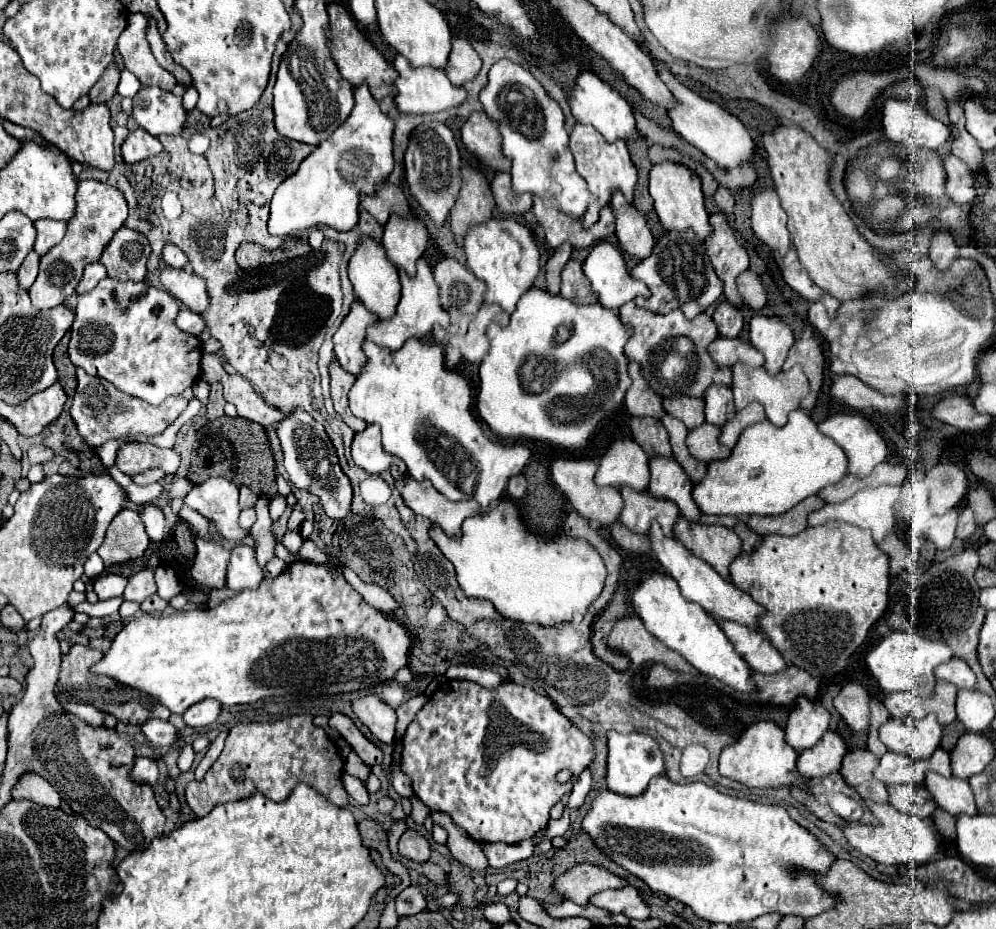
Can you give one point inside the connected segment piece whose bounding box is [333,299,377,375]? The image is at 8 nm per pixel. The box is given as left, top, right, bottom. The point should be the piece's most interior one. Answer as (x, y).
(348, 339)

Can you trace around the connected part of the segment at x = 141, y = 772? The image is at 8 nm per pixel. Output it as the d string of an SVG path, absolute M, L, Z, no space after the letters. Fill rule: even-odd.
M137 757L135 767L131 771L131 777L135 781L139 781L139 783L147 783L147 785L155 787L157 785L157 777L159 777L155 759L151 759L151 757Z

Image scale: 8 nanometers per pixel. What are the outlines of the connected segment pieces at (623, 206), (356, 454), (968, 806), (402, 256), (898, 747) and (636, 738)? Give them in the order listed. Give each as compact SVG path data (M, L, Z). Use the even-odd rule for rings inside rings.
M613 193L611 197L613 213L617 219L617 239L621 243L621 249L625 249L635 259L645 259L651 253L653 247L653 235L647 225L647 217L633 205L627 203L621 193Z
M367 425L365 431L355 433L353 443L351 443L351 455L353 455L353 461L371 475L381 473L381 471L389 469L391 465L405 469L405 465L399 457L385 453L377 425Z
M929 771L925 775L925 787L933 795L935 803L941 809L949 811L951 815L959 815L959 813L975 815L977 813L969 781L961 781L957 777L941 777L939 773Z
M413 213L413 221L409 221L409 217L389 217L381 243L393 265L405 269L413 277L415 261L425 253L427 239L429 233L425 221Z
M927 715L923 719L915 717L889 717L881 725L879 737L889 751L905 753L911 759L927 759L939 747L943 727L937 723L937 717Z
M607 731L609 739L609 757L607 757L607 785L613 793L625 795L625 797L637 797L641 795L649 779L655 775L665 773L665 761L663 761L663 751L649 733L617 733L617 731Z

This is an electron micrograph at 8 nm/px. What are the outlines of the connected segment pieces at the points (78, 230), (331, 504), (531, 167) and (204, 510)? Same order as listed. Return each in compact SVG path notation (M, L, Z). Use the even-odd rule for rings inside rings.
M79 179L77 183L79 185L77 185L77 197L75 197L77 201L75 217L67 221L67 233L61 239L61 243L41 257L39 275L29 289L31 301L39 309L61 305L75 293L75 287L81 281L85 265L99 261L101 251L107 247L113 233L119 227L123 227L123 221L127 219L127 201L119 189L101 181L93 181L93 179L89 181Z
M295 409L293 413L285 415L283 421L277 423L277 435L281 439L283 455L285 455L285 471L295 487L305 489L317 495L323 503L325 513L331 519L343 519L351 511L351 483L347 475L341 471L335 447L327 437L323 425L315 421L305 409Z
M509 59L497 61L489 71L487 85L481 89L479 99L485 113L499 121L503 153L513 161L513 191L529 191L567 215L583 217L593 195L587 189L587 181L575 171L569 133L563 127L563 111L559 103L547 95L545 87L533 77L533 73Z
M211 477L203 485L195 485L185 503L211 521L225 539L241 541L250 535L249 530L239 527L239 489L227 479Z

